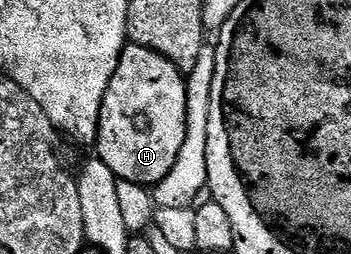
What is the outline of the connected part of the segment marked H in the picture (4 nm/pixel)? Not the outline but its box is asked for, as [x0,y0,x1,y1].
[97,43,187,186]

